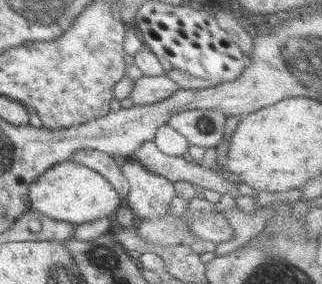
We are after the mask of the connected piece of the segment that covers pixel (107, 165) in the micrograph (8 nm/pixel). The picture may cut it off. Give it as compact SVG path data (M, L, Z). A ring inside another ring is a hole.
M81 149L74 153L71 160L103 175L114 190L121 195L122 200L126 198L130 191L129 181L121 172L121 166L118 165L113 155L96 149Z

